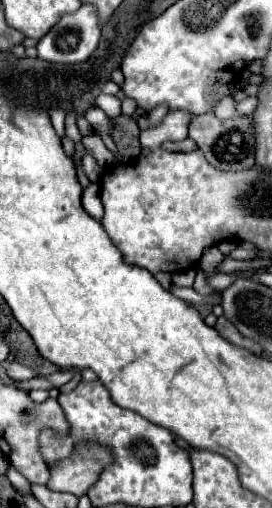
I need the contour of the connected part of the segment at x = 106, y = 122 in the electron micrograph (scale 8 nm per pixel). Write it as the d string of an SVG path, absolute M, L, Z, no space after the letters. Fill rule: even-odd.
M91 106L91 108L87 108L85 110L85 118L87 118L87 122L93 126L93 128L101 128L101 130L105 130L107 134L111 132L111 120L109 120L109 116L105 116L101 110L97 110L95 106Z

